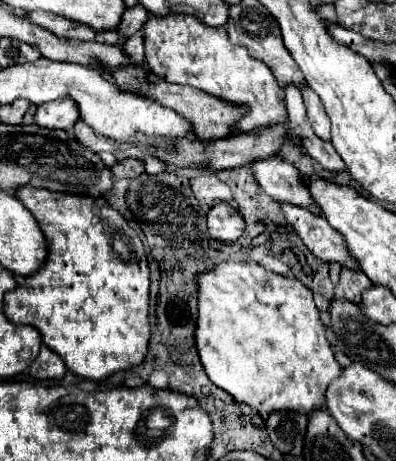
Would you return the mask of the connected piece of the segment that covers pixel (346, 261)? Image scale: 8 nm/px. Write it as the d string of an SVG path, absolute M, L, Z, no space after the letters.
M282 204L282 212L284 212L286 220L298 232L302 242L306 244L306 248L316 258L320 258L322 262L328 262L328 264L338 262L344 268L360 270L360 264L350 254L344 236L340 236L338 230L334 230L328 224L328 220L324 220L324 216L314 216L308 210L294 208L288 204Z

